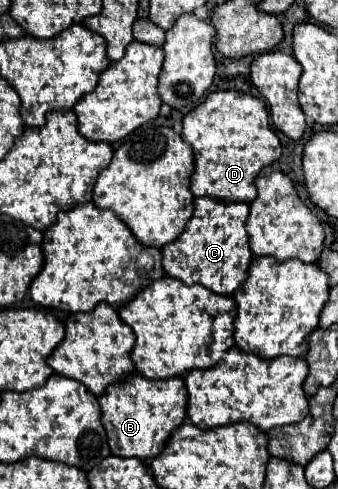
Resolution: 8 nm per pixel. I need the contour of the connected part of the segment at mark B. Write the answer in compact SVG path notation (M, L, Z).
M135 373L135 375L129 375L125 381L113 383L107 389L107 393L99 397L99 403L101 403L101 411L103 411L101 419L105 423L109 447L111 447L111 453L117 457L137 457L143 461L157 457L165 449L171 433L187 419L187 387L181 377L151 381L151 379L145 379L143 375Z

